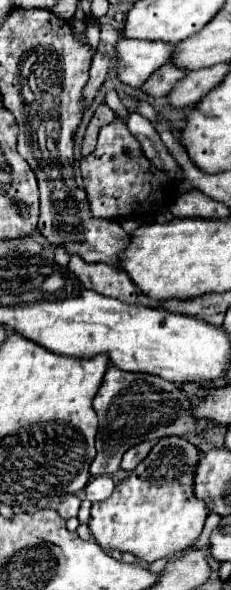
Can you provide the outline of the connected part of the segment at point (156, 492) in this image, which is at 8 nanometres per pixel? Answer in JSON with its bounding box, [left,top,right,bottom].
[89,436,209,562]

